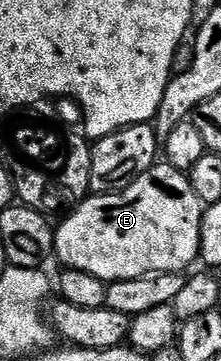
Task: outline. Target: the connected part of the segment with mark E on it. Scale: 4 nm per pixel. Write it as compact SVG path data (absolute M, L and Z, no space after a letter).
M159 162L120 192L87 196L65 217L67 220L62 225L57 225L53 255L56 260L58 256L59 265L96 274L96 278L107 282L135 280L159 272L182 274L193 260L199 259L203 211L204 205L200 198L196 198L196 190L192 190L189 175L176 170L170 164Z

